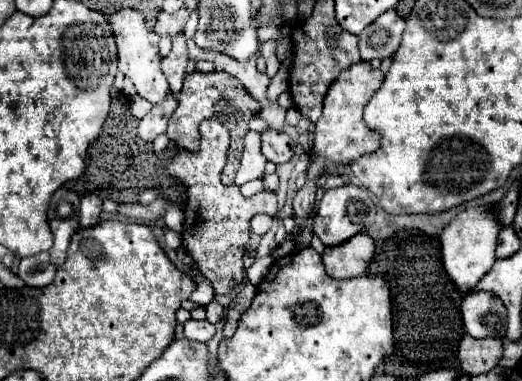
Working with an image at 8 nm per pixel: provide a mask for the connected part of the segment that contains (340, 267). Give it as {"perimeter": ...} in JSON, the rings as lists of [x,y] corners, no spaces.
{"perimeter":[[[360,233],[348,239],[348,243],[326,247],[322,263],[326,267],[326,273],[334,279],[360,277],[368,271],[374,251],[376,251],[374,239],[368,233]]]}

